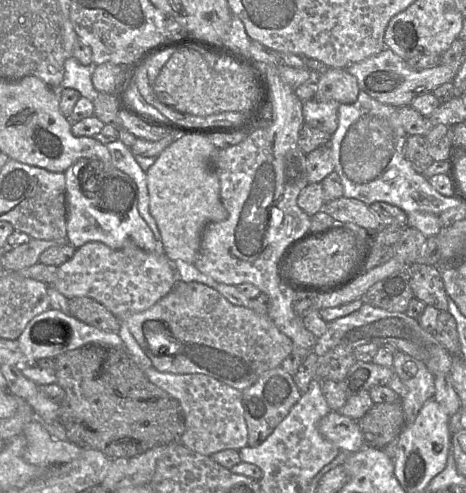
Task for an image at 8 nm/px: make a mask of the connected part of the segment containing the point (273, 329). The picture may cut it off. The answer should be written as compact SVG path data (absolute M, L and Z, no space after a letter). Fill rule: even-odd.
M177 281L172 290L152 307L118 317L159 372L173 374L201 373L209 375L237 390L255 383L268 370L281 366L292 353L290 338L281 333L268 315L230 303L217 290L198 282Z

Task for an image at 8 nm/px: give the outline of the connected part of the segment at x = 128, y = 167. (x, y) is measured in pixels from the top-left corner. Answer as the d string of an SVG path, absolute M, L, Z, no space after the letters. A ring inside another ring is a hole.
M119 139L105 146L111 154L113 167L126 173L135 182L138 189L139 214L153 232L155 239L158 242L162 242L157 223L150 213L146 172L136 162L130 148L124 145Z

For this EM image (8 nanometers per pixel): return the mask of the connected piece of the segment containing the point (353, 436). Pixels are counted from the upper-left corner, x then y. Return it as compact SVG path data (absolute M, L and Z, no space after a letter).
M330 411L319 424L320 434L340 451L356 453L363 448L363 435L357 421Z

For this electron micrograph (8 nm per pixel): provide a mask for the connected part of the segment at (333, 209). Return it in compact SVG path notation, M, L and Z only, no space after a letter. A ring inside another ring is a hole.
M340 197L325 203L321 211L329 214L336 221L354 223L362 227L363 232L370 235L386 226L379 216L369 208L369 205L353 198Z

